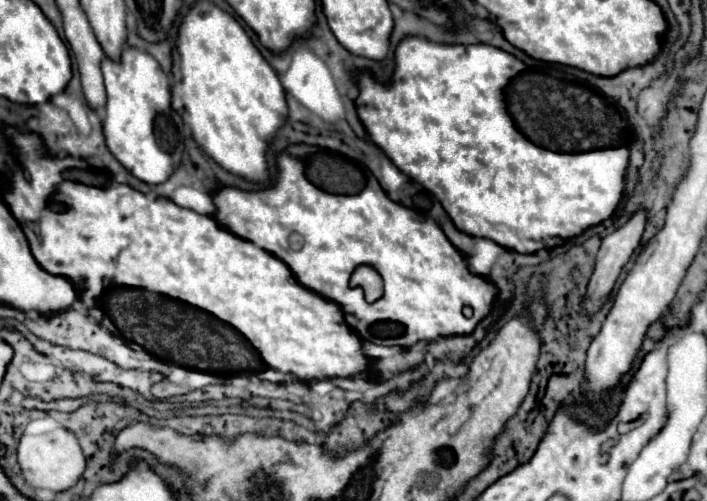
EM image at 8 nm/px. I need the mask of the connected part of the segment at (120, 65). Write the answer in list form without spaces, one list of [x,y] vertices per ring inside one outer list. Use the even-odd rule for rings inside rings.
[[[126,46],[122,50],[120,60],[102,60],[102,74],[104,74],[104,86],[106,86],[106,118],[102,122],[104,138],[108,150],[114,154],[114,158],[138,180],[146,184],[162,184],[168,180],[168,176],[178,168],[182,150],[184,150],[184,122],[180,120],[180,114],[170,106],[170,82],[168,76],[162,72],[160,64],[144,50]]]

